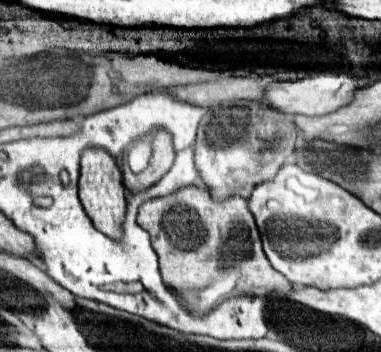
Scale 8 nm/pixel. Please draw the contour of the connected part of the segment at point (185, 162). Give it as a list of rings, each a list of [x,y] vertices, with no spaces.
[[[185,148],[185,150],[177,152],[175,164],[171,166],[171,170],[157,184],[147,188],[147,200],[171,194],[171,192],[175,192],[183,186],[191,186],[191,184],[199,184],[199,172],[193,162],[193,148]]]

